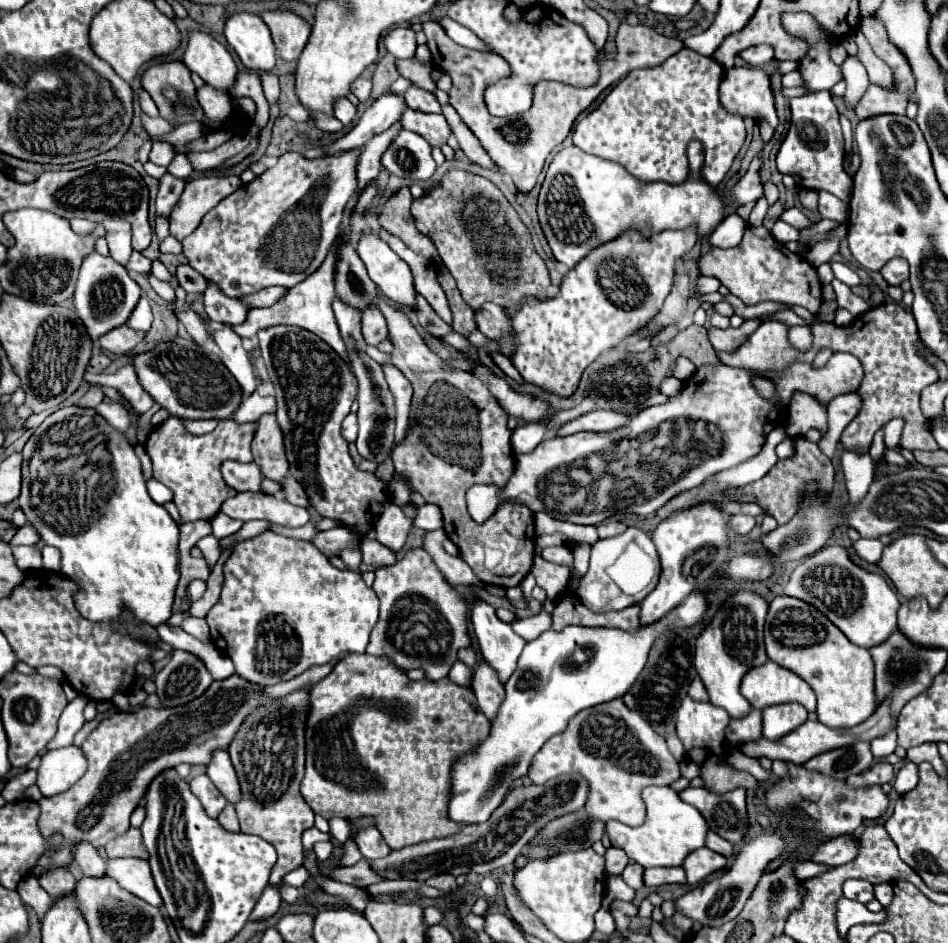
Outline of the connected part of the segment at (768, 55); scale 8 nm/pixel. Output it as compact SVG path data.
M758 45L758 47L746 49L744 53L740 53L740 57L742 57L746 63L758 67L758 65L768 63L768 61L774 59L774 47L772 47L772 45Z

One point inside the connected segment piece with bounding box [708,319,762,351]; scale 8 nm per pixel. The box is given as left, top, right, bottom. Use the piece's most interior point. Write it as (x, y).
(723, 339)

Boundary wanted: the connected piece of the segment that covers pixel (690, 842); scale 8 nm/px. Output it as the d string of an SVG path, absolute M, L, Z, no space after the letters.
M644 787L642 799L646 803L646 821L640 827L628 827L620 821L608 821L606 833L612 847L626 851L626 855L642 867L678 867L684 857L704 845L708 825L698 809L680 801L670 787Z

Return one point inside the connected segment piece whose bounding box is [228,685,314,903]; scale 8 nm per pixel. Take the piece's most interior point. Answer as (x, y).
(268, 751)

